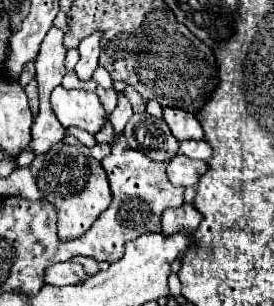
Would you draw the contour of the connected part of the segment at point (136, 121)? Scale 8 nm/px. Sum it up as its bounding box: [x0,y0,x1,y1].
[124,112,180,162]

